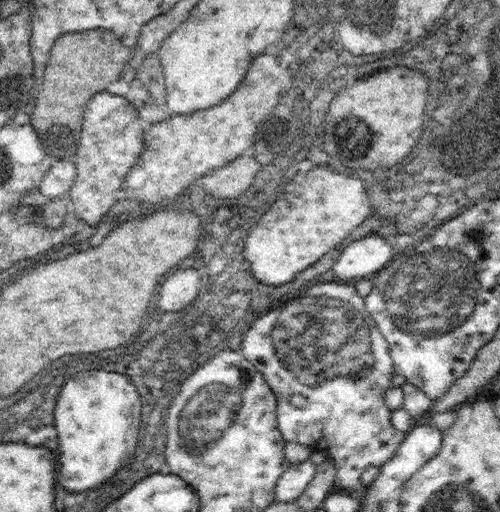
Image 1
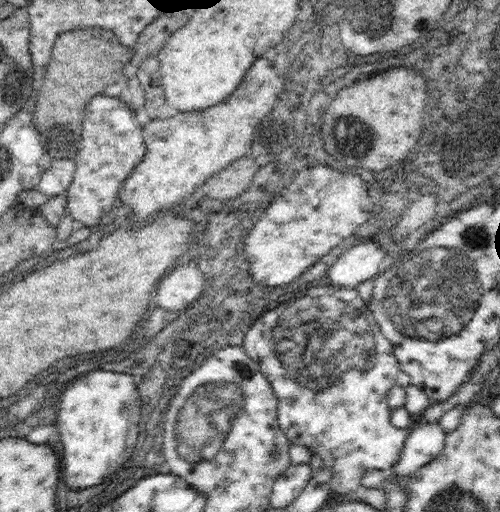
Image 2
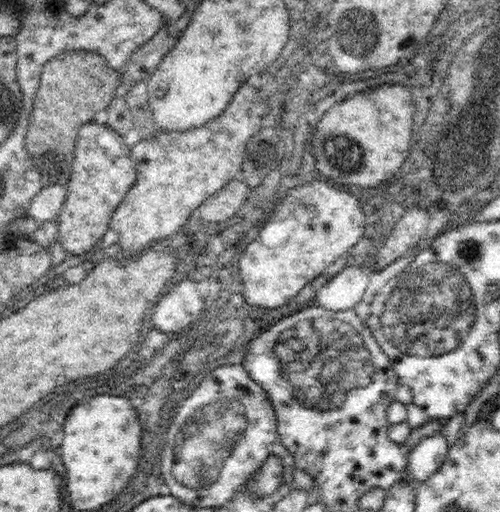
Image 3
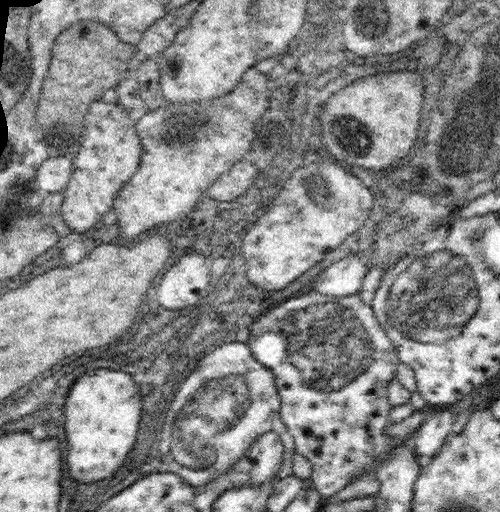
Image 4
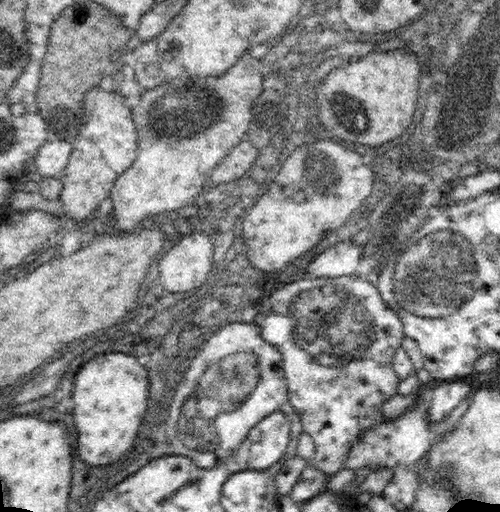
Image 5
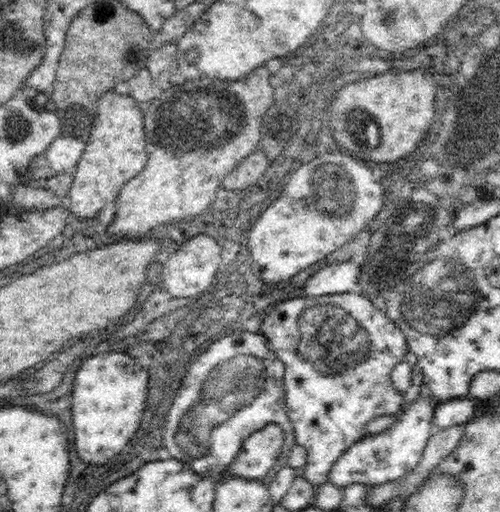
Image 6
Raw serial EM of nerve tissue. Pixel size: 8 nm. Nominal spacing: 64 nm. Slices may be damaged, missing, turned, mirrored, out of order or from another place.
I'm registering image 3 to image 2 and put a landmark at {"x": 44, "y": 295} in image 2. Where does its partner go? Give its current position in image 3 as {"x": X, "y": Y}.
{"x": 40, "y": 322}

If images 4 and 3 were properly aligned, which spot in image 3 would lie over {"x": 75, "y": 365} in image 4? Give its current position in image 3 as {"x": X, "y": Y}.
{"x": 73, "y": 391}

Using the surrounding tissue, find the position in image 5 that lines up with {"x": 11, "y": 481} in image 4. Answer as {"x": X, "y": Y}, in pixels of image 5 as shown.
{"x": 19, "y": 468}

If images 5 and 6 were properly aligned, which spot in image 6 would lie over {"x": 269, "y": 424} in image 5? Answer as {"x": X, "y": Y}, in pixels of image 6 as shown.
{"x": 265, "y": 434}

